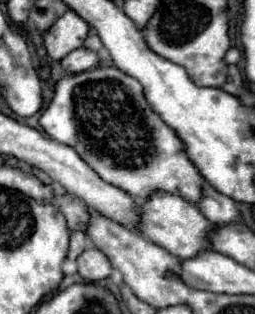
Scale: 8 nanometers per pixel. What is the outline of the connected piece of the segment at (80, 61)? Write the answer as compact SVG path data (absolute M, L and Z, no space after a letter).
M77 48L61 60L61 66L67 74L75 74L75 72L89 70L89 66L97 66L97 62L99 62L99 54L87 50L87 48Z

